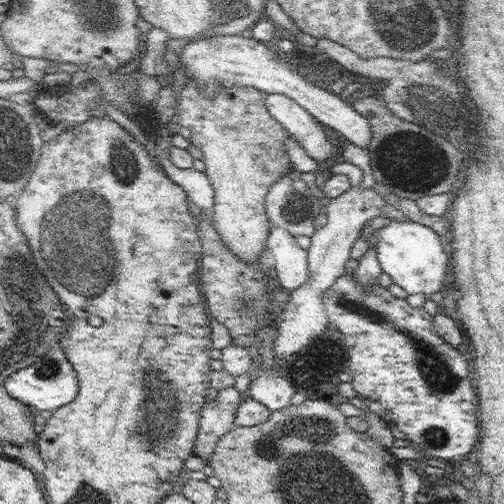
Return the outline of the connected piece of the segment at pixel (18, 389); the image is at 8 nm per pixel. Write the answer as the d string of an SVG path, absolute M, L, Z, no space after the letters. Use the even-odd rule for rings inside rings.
M54 347L44 353L34 364L13 372L6 378L5 387L16 400L24 401L28 406L35 406L38 410L51 410L67 405L78 395L80 384L72 364L62 348Z

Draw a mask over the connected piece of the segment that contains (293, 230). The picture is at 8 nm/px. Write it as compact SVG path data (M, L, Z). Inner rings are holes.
M293 170L270 186L265 196L266 214L271 224L284 230L287 235L311 237L316 231L314 218L324 211L324 202L312 194L312 191L300 179L300 175Z

